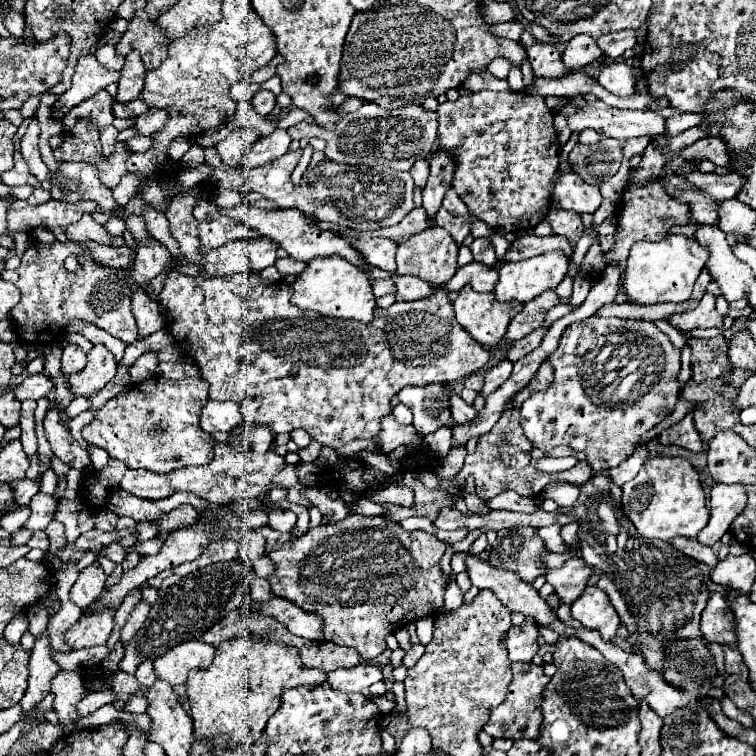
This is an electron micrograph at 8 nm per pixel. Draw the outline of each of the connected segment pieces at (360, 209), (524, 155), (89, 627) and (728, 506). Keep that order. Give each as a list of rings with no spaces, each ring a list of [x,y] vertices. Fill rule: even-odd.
[[[204,147],[204,155],[206,155],[206,165],[210,165],[214,169],[214,179],[218,183],[218,187],[224,189],[232,189],[238,193],[262,193],[266,199],[272,199],[278,207],[296,207],[300,211],[304,211],[306,215],[318,219],[318,221],[330,221],[336,223],[344,229],[354,229],[354,231],[372,231],[378,227],[390,227],[396,225],[398,221],[402,221],[402,217],[414,209],[414,181],[412,175],[408,171],[394,171],[394,169],[386,169],[384,165],[376,165],[376,167],[360,167],[360,165],[340,165],[340,163],[332,163],[328,159],[322,159],[314,169],[304,171],[306,177],[306,185],[294,185],[291,180],[291,174],[296,167],[302,154],[302,149],[288,152],[270,163],[266,163],[264,167],[256,167],[256,169],[248,169],[245,171],[242,167],[228,167],[222,163],[222,159],[218,159],[218,151],[214,147]],[[320,175],[318,181],[314,181],[314,177]],[[370,189],[390,189],[386,193],[376,193]]]
[[[478,91],[472,95],[462,95],[458,101],[440,103],[438,109],[438,147],[448,149],[454,157],[456,169],[452,187],[458,191],[460,199],[466,203],[468,213],[490,227],[502,227],[506,231],[526,231],[536,227],[550,211],[552,177],[560,165],[560,143],[558,133],[552,125],[554,115],[540,95],[524,93],[494,93]]]
[[[105,609],[104,613],[84,615],[78,619],[76,625],[66,633],[68,645],[72,649],[84,649],[94,645],[104,645],[114,628],[114,615],[116,610]]]
[[[714,483],[712,485],[712,509],[710,509],[710,521],[700,531],[698,541],[704,545],[716,545],[724,533],[728,533],[732,521],[744,511],[748,501],[746,485],[724,485]]]

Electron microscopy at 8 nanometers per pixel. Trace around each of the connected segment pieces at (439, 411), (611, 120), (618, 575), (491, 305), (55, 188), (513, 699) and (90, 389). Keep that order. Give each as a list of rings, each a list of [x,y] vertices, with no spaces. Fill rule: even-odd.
[[[424,385],[424,387],[404,387],[398,393],[402,405],[406,405],[414,415],[414,427],[422,435],[430,435],[440,427],[452,427],[454,419],[450,413],[452,387],[444,385]]]
[[[576,95],[572,97],[572,101],[560,109],[558,113],[566,115],[568,117],[568,127],[576,133],[580,133],[582,129],[594,129],[594,131],[604,131],[604,135],[608,137],[614,137],[618,141],[626,141],[630,137],[648,137],[648,139],[656,139],[656,137],[662,137],[666,135],[666,119],[656,113],[656,111],[634,111],[634,109],[614,109],[614,107],[608,107],[606,103],[602,101],[596,101],[596,103],[586,103],[582,95]]]
[[[594,473],[588,483],[582,485],[582,493],[580,497],[576,499],[576,503],[572,507],[560,507],[558,511],[554,513],[546,513],[540,503],[542,503],[542,497],[536,499],[538,501],[538,509],[536,513],[530,513],[530,515],[522,515],[522,513],[512,513],[512,511],[490,511],[488,515],[464,515],[460,513],[456,507],[444,507],[440,509],[438,517],[434,519],[434,527],[438,529],[446,529],[446,531],[454,531],[454,529],[468,529],[468,531],[474,531],[474,529],[482,529],[482,531],[500,531],[500,529],[510,529],[510,527],[516,527],[516,525],[532,525],[532,527],[546,527],[546,525],[552,525],[552,523],[560,523],[560,525],[566,525],[570,521],[578,521],[580,523],[580,553],[582,553],[582,559],[600,569],[602,573],[606,573],[616,587],[620,587],[622,591],[622,597],[626,599],[632,615],[638,619],[638,633],[636,635],[628,635],[628,641],[634,645],[638,645],[638,651],[640,655],[648,661],[648,667],[652,669],[658,669],[660,671],[660,649],[668,643],[670,635],[676,635],[676,637],[702,637],[700,633],[700,617],[702,617],[702,611],[706,607],[706,601],[710,599],[710,591],[708,591],[708,579],[710,579],[710,567],[700,563],[700,561],[694,561],[692,557],[684,555],[684,553],[676,553],[676,549],[670,545],[670,543],[664,543],[664,541],[650,541],[650,539],[644,539],[636,533],[634,525],[626,519],[624,511],[622,511],[622,489],[618,485],[612,483],[612,479],[608,477],[608,473]]]
[[[470,285],[460,289],[454,301],[454,313],[460,325],[480,343],[494,347],[506,333],[510,319],[524,309],[522,303],[500,303],[494,293],[472,291]]]
[[[60,163],[54,173],[50,173],[50,197],[56,201],[96,201],[102,213],[112,213],[116,203],[112,201],[112,191],[104,187],[98,179],[96,167],[88,163]]]
[[[512,663],[512,683],[508,687],[508,697],[502,705],[498,705],[492,711],[490,721],[484,725],[484,731],[490,737],[508,737],[508,739],[536,739],[540,737],[540,725],[542,725],[542,691],[550,677],[544,675],[542,667],[534,663]]]
[[[96,345],[88,353],[88,365],[68,377],[68,387],[74,393],[74,397],[92,397],[96,391],[100,391],[112,377],[116,375],[116,359],[104,345]]]

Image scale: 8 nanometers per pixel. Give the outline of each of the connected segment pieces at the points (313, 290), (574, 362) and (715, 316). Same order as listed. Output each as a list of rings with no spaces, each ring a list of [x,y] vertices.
[[[336,255],[314,257],[308,263],[308,267],[300,275],[296,275],[292,289],[294,289],[292,303],[300,309],[310,309],[310,311],[316,311],[326,317],[356,319],[356,321],[364,321],[364,323],[370,323],[374,317],[376,299],[372,295],[372,285],[370,285],[368,275],[360,267],[340,259]]]
[[[590,317],[588,321],[570,325],[558,349],[548,357],[554,367],[554,381],[546,391],[534,393],[522,403],[520,423],[528,441],[548,453],[558,445],[568,445],[588,457],[594,471],[608,471],[628,459],[638,447],[638,439],[666,419],[678,401],[680,349],[656,329],[652,321],[628,321],[618,317]]]
[[[706,293],[694,311],[676,313],[668,321],[670,321],[670,325],[674,325],[686,333],[692,329],[708,329],[708,327],[724,325],[724,317],[716,311],[716,297],[712,293]]]

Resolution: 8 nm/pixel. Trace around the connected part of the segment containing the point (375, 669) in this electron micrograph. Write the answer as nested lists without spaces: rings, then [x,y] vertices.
[[[360,661],[356,667],[350,669],[336,669],[328,673],[326,679],[332,689],[352,693],[352,691],[362,691],[378,681],[382,681],[382,669],[370,661]]]

